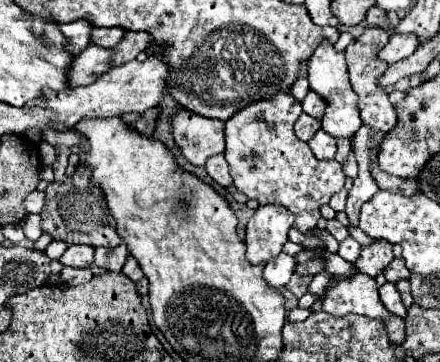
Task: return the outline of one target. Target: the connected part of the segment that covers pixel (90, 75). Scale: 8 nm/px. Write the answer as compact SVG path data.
M90 46L80 54L76 54L74 64L70 66L70 84L86 86L86 84L92 84L92 80L98 80L104 72L112 68L110 52L112 48Z

